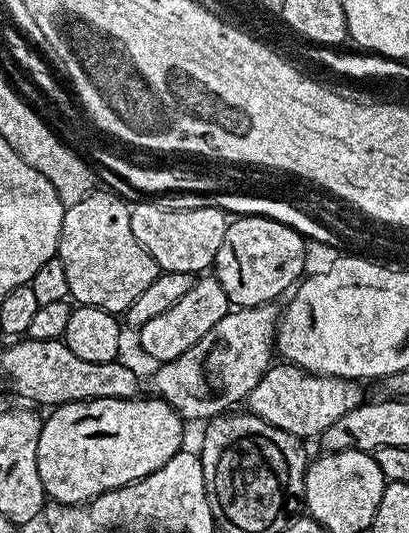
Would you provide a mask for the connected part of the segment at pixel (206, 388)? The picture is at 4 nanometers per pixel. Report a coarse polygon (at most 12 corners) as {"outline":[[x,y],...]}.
{"outline":[[231,309],[154,374],[186,422],[245,401],[275,361],[280,310]]}

